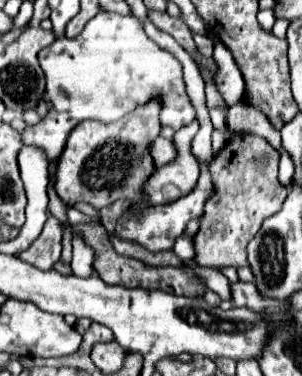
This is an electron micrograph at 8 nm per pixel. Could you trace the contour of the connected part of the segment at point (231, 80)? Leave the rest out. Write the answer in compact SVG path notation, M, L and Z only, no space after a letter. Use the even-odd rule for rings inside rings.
M214 44L214 56L216 60L216 86L229 107L242 100L244 94L244 80L232 58L232 52L222 44Z

